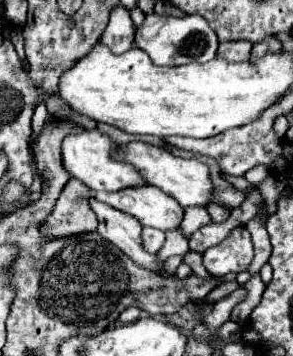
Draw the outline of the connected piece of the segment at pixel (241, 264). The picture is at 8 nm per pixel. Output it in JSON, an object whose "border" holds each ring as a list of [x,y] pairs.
{"border":[[[236,226],[220,244],[204,252],[204,268],[212,276],[224,276],[228,272],[244,272],[254,256],[250,232],[244,226]]]}

